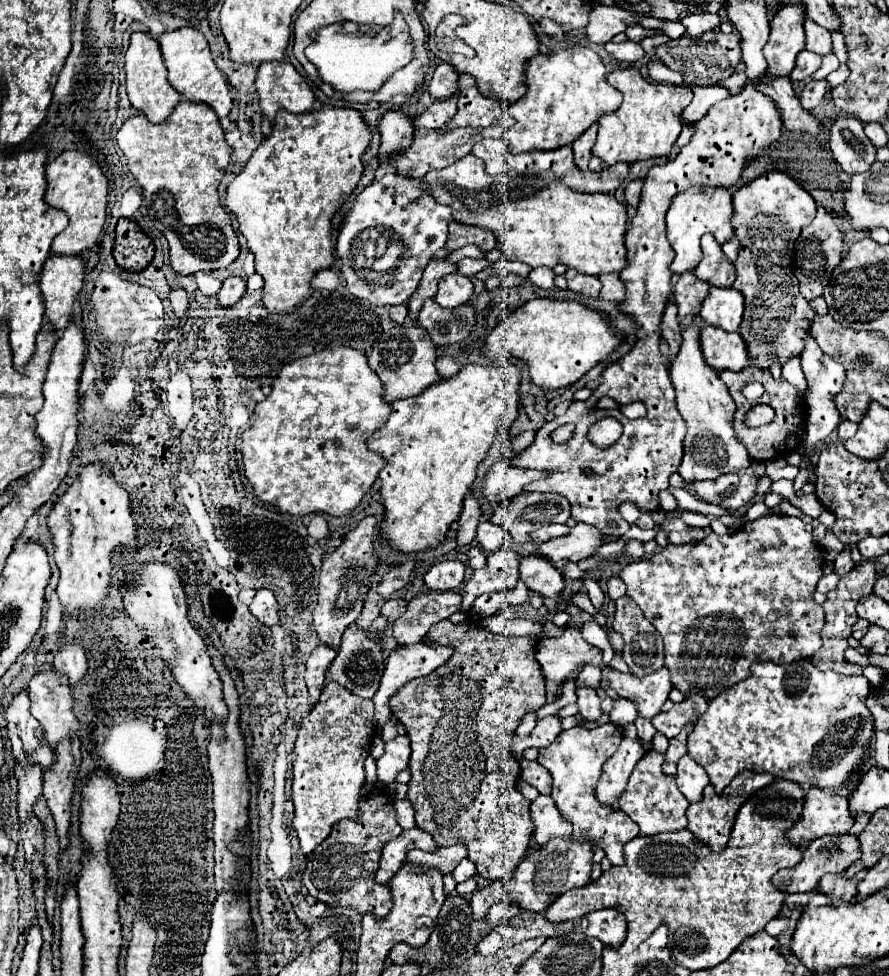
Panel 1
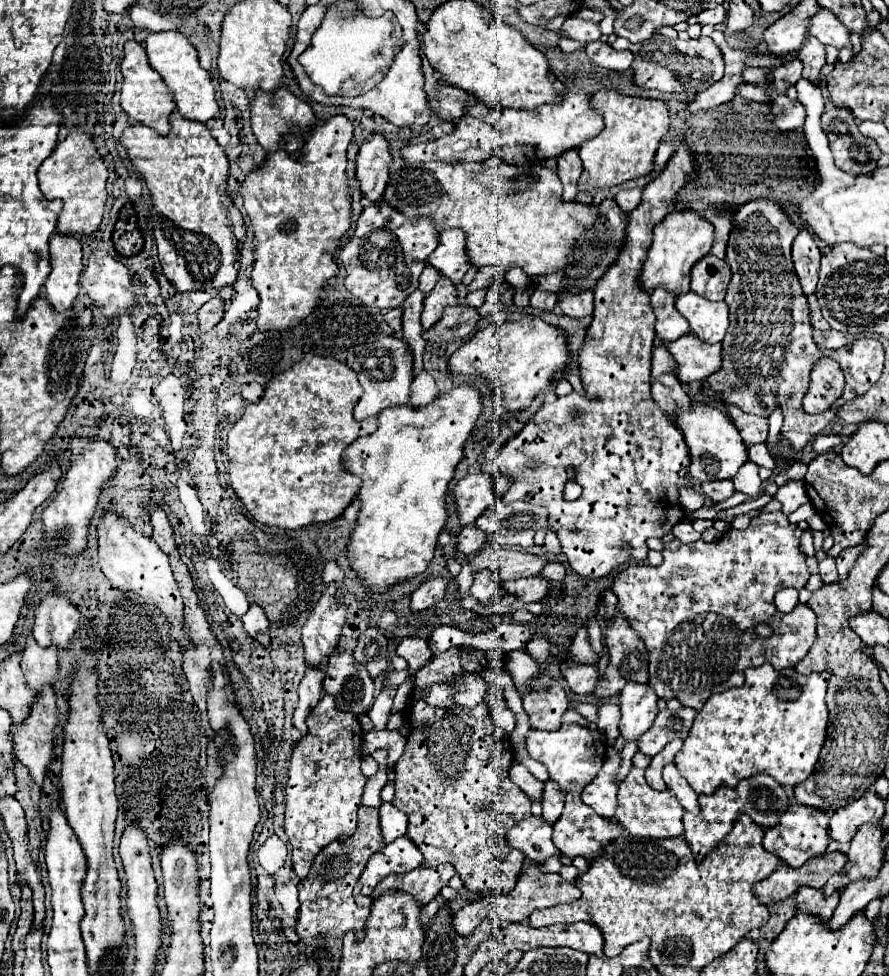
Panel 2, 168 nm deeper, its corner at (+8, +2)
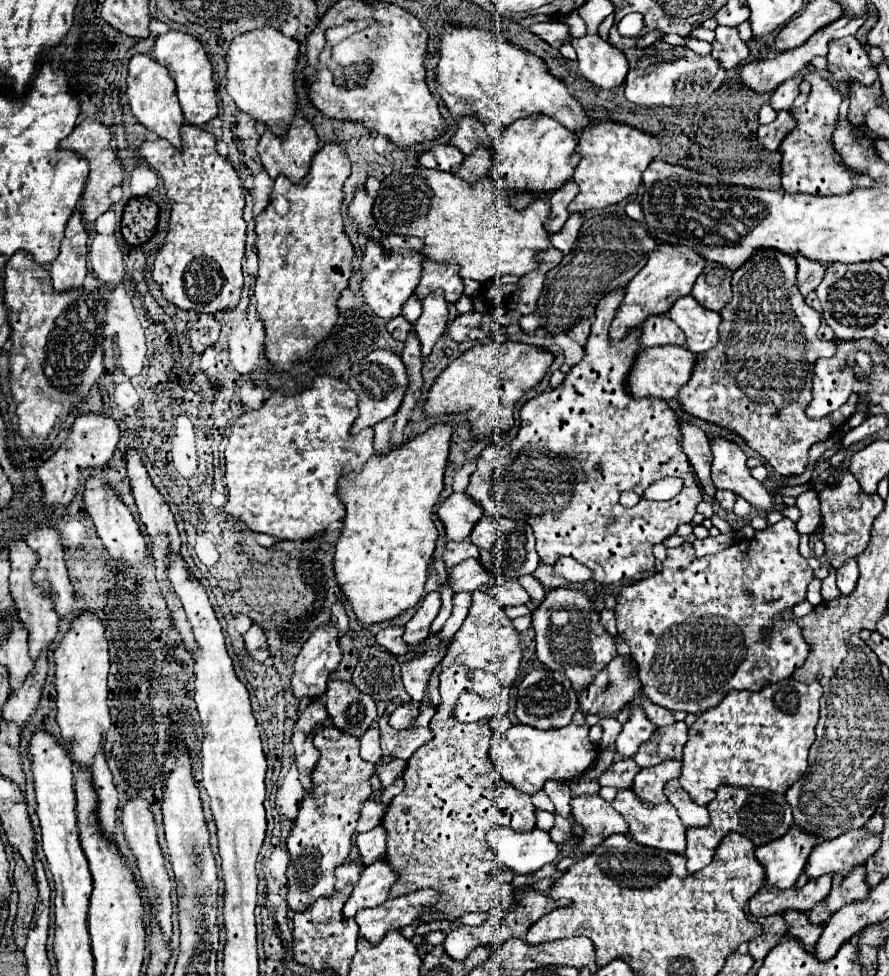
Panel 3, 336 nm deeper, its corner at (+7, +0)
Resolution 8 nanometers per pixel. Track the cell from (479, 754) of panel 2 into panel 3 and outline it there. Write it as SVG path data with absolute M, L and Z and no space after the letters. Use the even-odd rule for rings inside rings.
M435 715L431 719L431 735L433 739L423 743L407 761L407 769L403 773L405 789L391 801L381 823L387 831L387 863L399 875L389 897L401 897L431 887L441 895L433 903L431 913L441 913L445 921L455 921L465 913L487 913L497 903L511 899L511 881L515 873L495 859L495 851L487 847L485 835L491 827L531 831L535 827L535 807L529 795L507 783L491 761L491 727L487 719L481 719L481 723L461 723L455 717Z

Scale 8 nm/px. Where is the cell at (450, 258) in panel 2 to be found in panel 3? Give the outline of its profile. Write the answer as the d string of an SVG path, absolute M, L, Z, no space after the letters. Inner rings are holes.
M423 263L423 275L421 283L415 289L415 295L421 301L435 289L443 289L447 303L457 303L463 295L463 279L459 277L459 265Z

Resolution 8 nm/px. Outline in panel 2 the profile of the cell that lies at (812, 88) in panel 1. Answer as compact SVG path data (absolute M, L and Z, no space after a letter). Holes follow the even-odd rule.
M778 95L772 101L772 113L774 113L774 125L780 131L794 131L804 125L806 109L800 101L792 101L786 95Z

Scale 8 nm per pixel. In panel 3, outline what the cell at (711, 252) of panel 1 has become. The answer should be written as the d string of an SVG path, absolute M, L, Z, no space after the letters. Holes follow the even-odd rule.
M707 263L693 285L691 295L707 309L721 311L731 299L731 271L723 265Z

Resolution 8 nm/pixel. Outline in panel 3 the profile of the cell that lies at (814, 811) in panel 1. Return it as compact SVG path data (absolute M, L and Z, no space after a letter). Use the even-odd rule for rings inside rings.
M791 827L785 837L757 847L755 857L765 869L765 885L775 889L791 889L803 873L807 857L815 845L815 837L805 835L799 827Z

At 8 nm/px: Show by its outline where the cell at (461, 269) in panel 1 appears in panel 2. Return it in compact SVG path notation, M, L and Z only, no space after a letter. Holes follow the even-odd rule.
M426 264L424 270L419 277L419 289L425 293L429 294L433 287L436 285L440 279L440 274L431 265Z

